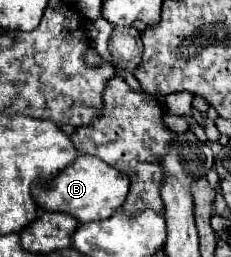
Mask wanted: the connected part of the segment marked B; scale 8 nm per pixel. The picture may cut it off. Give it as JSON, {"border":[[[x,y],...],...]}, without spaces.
{"border":[[[82,154],[66,170],[62,170],[62,174],[58,174],[58,178],[54,178],[48,186],[40,186],[38,190],[34,190],[34,198],[40,208],[66,212],[78,218],[78,222],[86,224],[110,218],[124,204],[128,188],[130,178],[126,174],[120,174],[116,168],[112,168],[96,156]]]}

